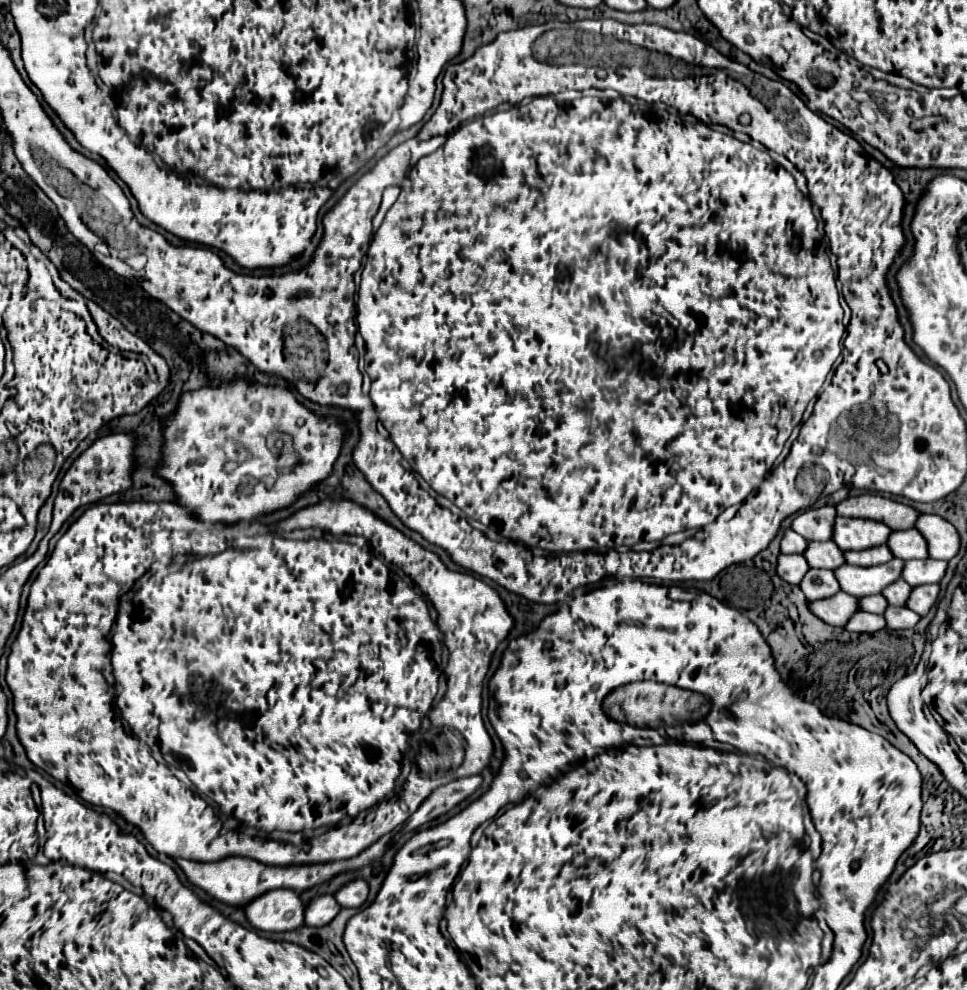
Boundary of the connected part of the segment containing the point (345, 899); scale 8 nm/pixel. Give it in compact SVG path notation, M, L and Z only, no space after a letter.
M356 878L356 880L350 880L346 882L336 894L334 898L338 900L340 906L346 906L346 908L356 908L356 906L362 906L368 898L368 884L362 880L362 878Z

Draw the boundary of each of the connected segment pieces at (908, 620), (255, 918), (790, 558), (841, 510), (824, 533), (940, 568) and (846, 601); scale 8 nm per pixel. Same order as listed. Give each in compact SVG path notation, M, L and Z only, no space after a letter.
M900 606L900 608L886 608L884 610L884 618L886 618L886 626L892 630L902 630L902 628L914 628L916 622L920 620L920 616L916 612L910 612L910 608Z
M288 888L270 890L242 906L248 922L266 932L288 932L304 926L304 904L298 892Z
M780 554L776 574L788 584L800 584L802 576L808 572L806 558L802 554Z
M862 494L846 498L836 504L836 512L838 516L884 522L892 530L906 530L914 526L914 520L918 518L918 512L914 508L884 498L880 494Z
M820 506L820 508L808 508L802 514L798 514L792 522L792 530L804 536L808 542L812 540L830 540L832 538L832 524L834 524L836 512L834 506Z
M908 560L904 562L902 568L902 580L906 580L910 586L920 586L920 584L932 584L940 582L940 578L946 572L946 562L940 560Z
M836 592L830 598L808 602L808 608L814 616L830 626L844 626L846 620L850 620L850 616L858 610L858 602L846 592Z

